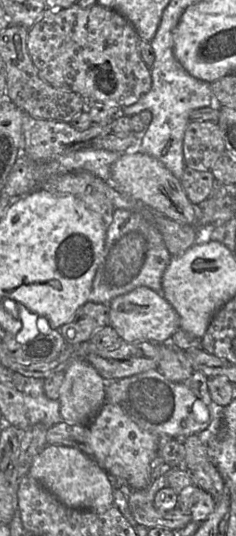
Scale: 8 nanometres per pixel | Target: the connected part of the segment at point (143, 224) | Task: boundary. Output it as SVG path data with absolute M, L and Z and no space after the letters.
M115 208L88 301L109 305L114 298L141 286L162 294L162 277L172 257L160 232L141 213Z

